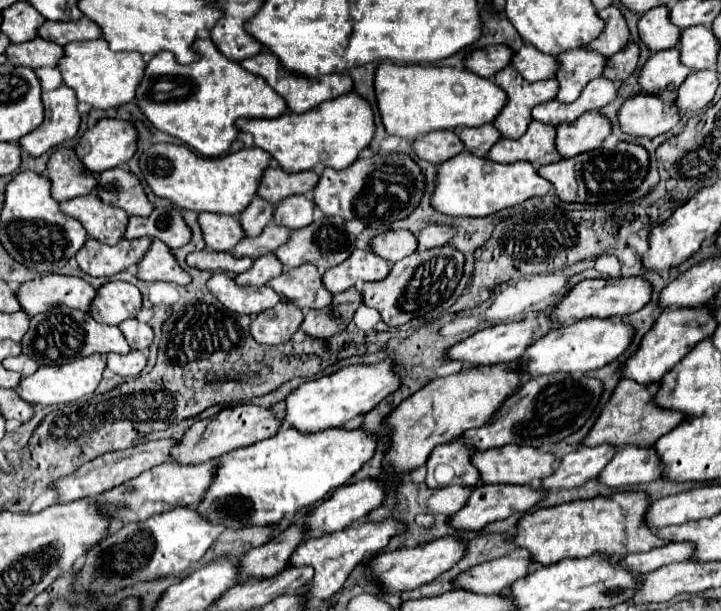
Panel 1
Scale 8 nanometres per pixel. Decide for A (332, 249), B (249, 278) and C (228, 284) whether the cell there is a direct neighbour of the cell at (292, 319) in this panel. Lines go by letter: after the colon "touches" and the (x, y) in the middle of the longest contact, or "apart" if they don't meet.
A: apart
B: apart
C: touches (266, 309)

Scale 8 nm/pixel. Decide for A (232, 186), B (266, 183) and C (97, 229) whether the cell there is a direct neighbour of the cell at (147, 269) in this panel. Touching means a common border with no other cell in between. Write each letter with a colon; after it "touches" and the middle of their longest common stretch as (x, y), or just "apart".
A: apart
B: apart
C: apart

